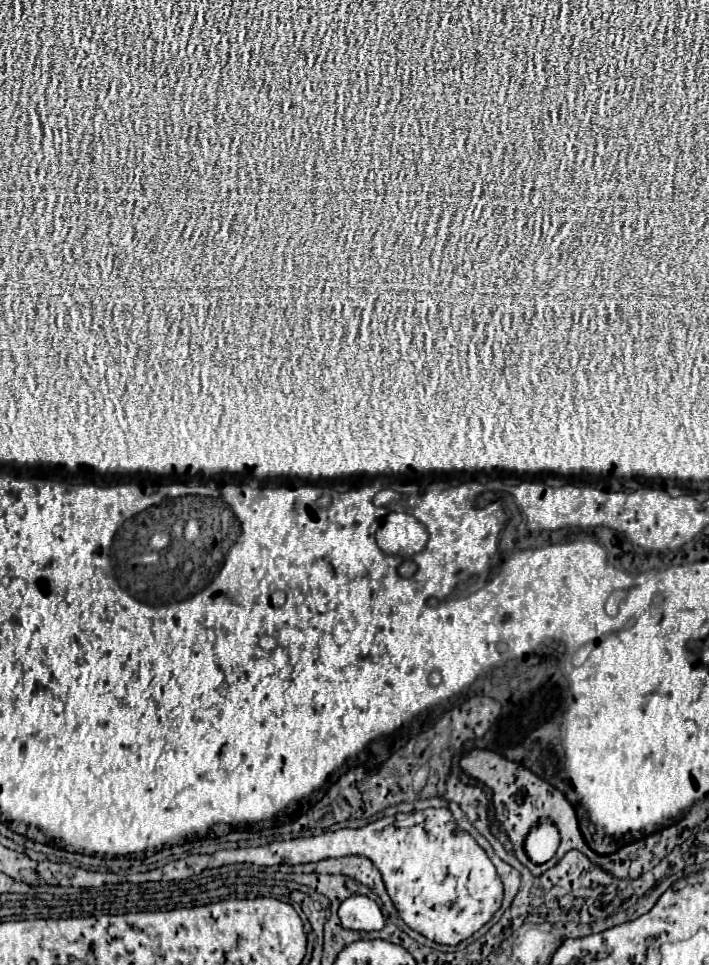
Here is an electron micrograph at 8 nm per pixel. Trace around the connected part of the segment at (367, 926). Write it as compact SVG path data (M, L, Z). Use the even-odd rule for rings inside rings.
M350 896L340 904L340 922L346 930L372 932L384 928L384 916L378 904L366 896Z

